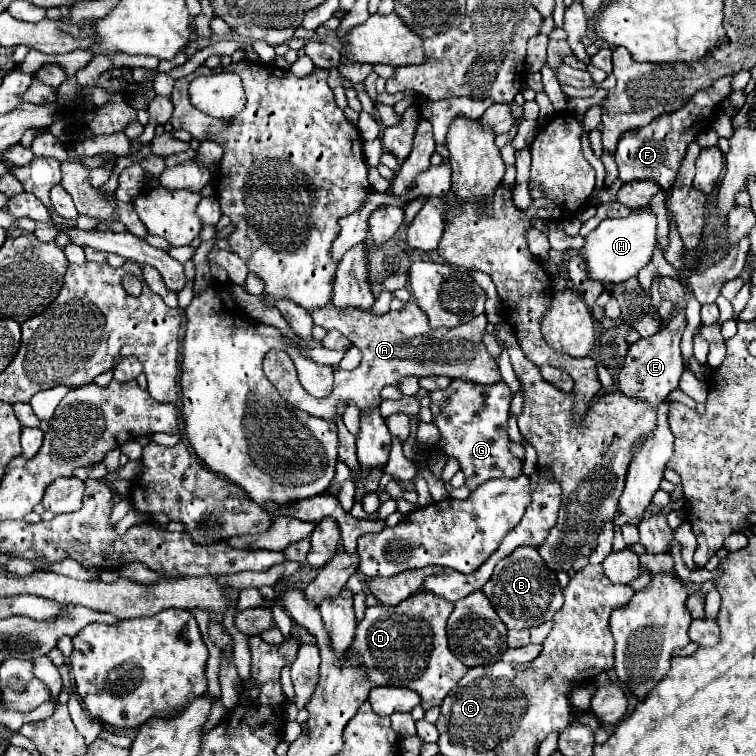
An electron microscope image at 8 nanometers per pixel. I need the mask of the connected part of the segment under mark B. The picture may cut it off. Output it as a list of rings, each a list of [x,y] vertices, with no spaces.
[[[519,546],[509,556],[499,560],[493,576],[481,588],[481,592],[489,598],[493,610],[505,622],[505,626],[513,630],[541,626],[543,622],[549,622],[553,614],[563,606],[563,594],[557,576],[547,568],[537,548],[533,546]]]

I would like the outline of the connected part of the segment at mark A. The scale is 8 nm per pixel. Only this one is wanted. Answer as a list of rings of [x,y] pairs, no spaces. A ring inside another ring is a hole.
[[[407,302],[403,310],[387,312],[385,316],[373,316],[367,310],[357,310],[357,308],[333,308],[333,304],[327,304],[325,308],[315,308],[311,316],[313,316],[313,322],[317,322],[325,330],[339,330],[363,354],[361,364],[354,370],[334,371],[331,394],[317,400],[315,396],[309,396],[301,388],[297,380],[297,370],[287,352],[283,350],[267,352],[263,360],[263,370],[269,382],[279,390],[279,394],[285,400],[289,400],[291,406],[311,416],[337,422],[339,402],[347,406],[355,404],[361,412],[375,410],[382,402],[379,392],[383,386],[399,384],[401,378],[407,378],[407,376],[417,376],[417,378],[447,376],[447,378],[461,378],[475,384],[495,384],[501,380],[501,374],[497,366],[493,364],[493,358],[485,352],[485,346],[481,344],[481,336],[487,326],[485,314],[479,314],[457,328],[431,328],[425,312],[415,302]]]

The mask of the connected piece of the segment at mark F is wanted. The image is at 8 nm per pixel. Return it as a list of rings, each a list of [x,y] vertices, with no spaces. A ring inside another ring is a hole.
[[[731,74],[723,76],[721,80],[713,82],[707,90],[697,92],[677,112],[663,114],[657,120],[653,120],[651,124],[639,128],[639,130],[625,132],[625,136],[621,136],[621,144],[617,144],[617,152],[615,152],[615,160],[617,160],[617,166],[619,166],[619,178],[623,182],[655,180],[661,186],[661,190],[667,192],[675,184],[679,162],[683,160],[683,156],[687,152],[687,146],[691,142],[695,142],[703,122],[709,120],[709,116],[713,116],[717,112],[719,104],[725,98],[729,98],[731,82],[733,82]]]

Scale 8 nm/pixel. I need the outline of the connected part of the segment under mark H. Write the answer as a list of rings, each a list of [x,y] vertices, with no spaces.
[[[643,210],[639,214],[629,214],[627,218],[607,218],[603,220],[587,238],[583,254],[587,260],[589,276],[597,282],[623,282],[639,274],[645,268],[655,250],[655,228],[657,218],[653,210]]]

